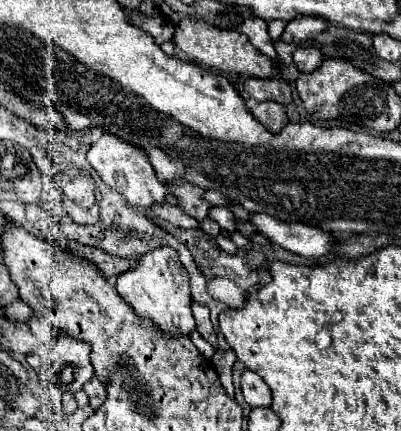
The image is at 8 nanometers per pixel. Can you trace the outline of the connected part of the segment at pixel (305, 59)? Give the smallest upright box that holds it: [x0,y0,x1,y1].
[294,46,324,72]

